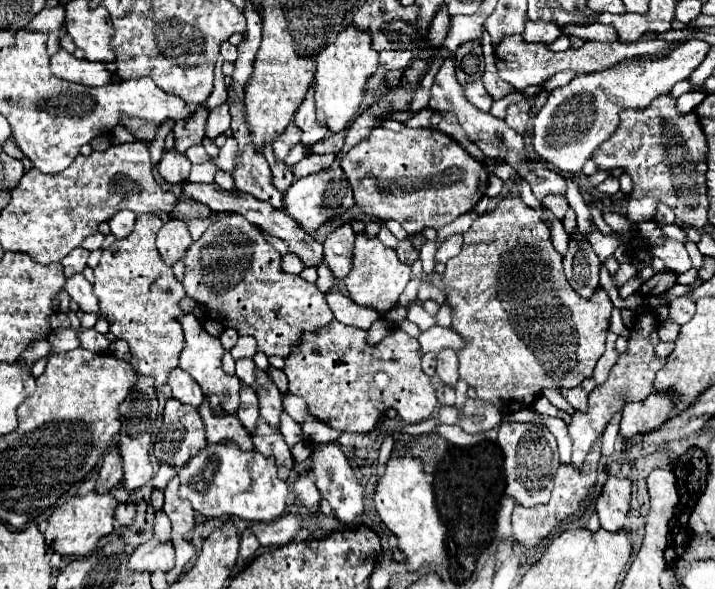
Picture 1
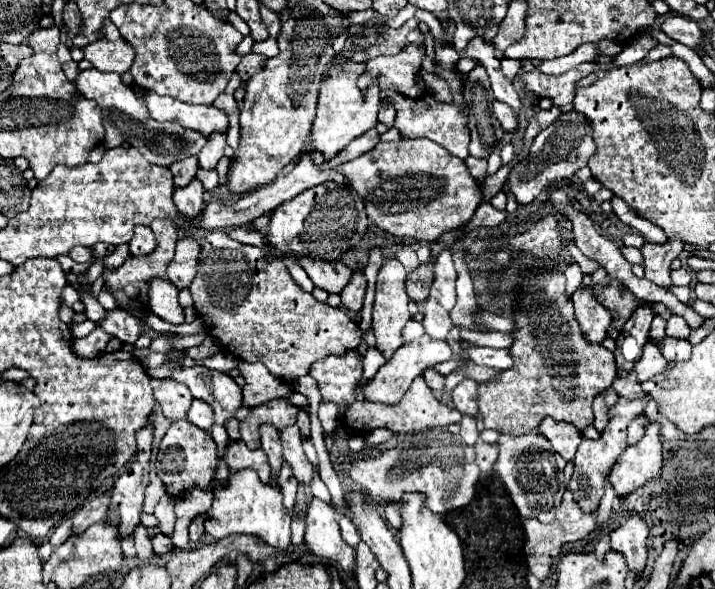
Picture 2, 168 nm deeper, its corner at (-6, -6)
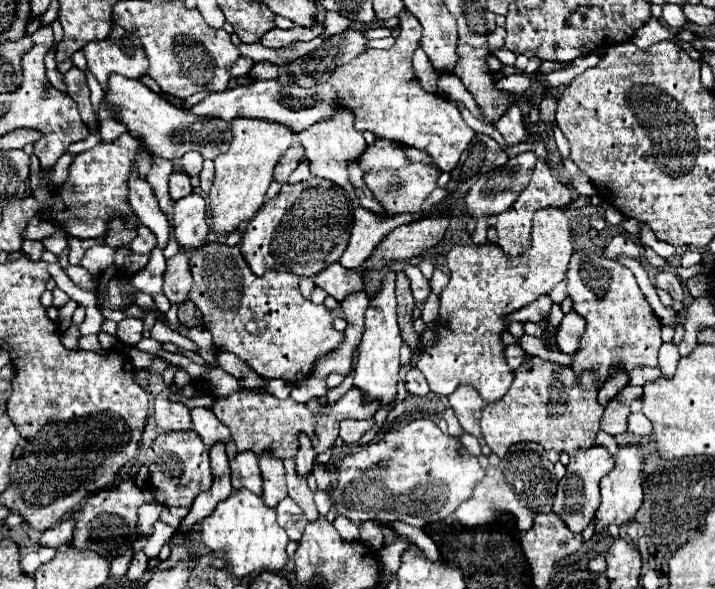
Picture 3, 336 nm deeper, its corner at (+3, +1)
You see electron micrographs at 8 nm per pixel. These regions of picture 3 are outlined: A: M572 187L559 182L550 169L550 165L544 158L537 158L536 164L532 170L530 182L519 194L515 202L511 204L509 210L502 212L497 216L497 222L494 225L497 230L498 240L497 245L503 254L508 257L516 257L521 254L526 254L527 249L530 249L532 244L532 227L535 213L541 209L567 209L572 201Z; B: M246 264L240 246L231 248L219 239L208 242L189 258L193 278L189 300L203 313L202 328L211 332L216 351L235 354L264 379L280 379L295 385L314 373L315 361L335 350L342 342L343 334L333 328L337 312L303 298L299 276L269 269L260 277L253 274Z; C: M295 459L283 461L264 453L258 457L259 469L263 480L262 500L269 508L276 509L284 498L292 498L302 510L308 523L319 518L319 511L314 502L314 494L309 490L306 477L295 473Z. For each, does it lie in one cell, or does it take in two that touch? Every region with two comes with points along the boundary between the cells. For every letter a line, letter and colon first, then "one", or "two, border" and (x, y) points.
A: one
B: one
C: two, border (283, 461), (285, 479), (288, 496)

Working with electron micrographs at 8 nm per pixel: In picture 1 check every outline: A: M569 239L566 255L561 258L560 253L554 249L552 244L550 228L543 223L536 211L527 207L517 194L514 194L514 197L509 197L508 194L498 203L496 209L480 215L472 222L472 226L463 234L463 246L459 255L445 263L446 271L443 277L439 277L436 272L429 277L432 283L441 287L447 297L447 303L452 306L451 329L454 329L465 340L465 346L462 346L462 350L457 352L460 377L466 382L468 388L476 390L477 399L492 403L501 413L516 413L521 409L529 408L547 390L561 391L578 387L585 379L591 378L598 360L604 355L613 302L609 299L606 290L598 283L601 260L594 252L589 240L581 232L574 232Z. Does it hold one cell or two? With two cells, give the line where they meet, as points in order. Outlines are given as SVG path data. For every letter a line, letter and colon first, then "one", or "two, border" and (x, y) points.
A: two, border (563, 258), (563, 275), (578, 294), (588, 298), (600, 287)

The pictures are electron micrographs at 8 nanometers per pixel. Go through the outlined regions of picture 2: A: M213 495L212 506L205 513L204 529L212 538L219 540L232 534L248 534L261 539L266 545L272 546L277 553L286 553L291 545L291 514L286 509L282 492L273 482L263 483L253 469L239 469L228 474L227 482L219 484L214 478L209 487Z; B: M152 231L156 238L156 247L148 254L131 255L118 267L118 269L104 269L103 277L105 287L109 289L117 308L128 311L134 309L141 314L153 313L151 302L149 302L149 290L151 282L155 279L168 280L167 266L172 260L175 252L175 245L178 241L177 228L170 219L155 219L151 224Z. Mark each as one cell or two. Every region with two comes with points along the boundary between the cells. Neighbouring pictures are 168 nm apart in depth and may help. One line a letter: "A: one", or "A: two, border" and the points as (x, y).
A: one
B: one

